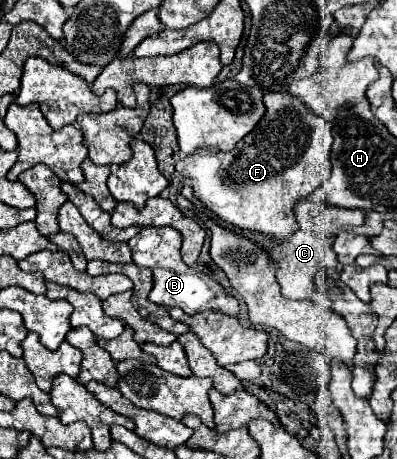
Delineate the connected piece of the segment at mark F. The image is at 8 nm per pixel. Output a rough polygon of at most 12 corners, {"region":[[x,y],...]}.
{"region":[[288,92],[232,152],[176,170],[238,230],[286,242],[330,178],[332,126]]}

